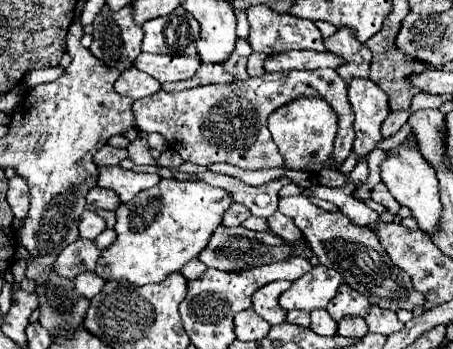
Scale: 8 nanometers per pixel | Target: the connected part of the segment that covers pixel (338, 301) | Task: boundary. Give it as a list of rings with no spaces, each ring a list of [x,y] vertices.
[[[342,284],[338,294],[330,300],[326,310],[336,322],[346,316],[362,316],[364,318],[370,310],[370,302],[360,292],[352,290],[348,284]]]

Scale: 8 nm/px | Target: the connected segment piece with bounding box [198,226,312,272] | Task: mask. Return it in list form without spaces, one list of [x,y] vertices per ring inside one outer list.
[[[236,226],[236,228],[216,228],[208,246],[198,254],[198,258],[206,264],[206,266],[214,266],[218,270],[244,270],[246,266],[254,266],[254,264],[264,264],[264,262],[276,262],[276,260],[284,260],[292,254],[304,256],[304,258],[312,258],[312,250],[306,246],[304,240],[294,242],[294,248],[286,248],[284,240],[280,236],[270,236],[264,232],[254,232],[254,230],[246,230],[244,226]]]

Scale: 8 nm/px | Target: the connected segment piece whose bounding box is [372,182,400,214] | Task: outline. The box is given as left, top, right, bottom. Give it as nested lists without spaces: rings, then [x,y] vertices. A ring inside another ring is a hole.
[[[382,182],[372,190],[372,200],[376,200],[378,204],[382,204],[390,214],[396,214],[398,208],[400,208],[400,204],[392,198],[392,194],[388,192],[388,188]]]

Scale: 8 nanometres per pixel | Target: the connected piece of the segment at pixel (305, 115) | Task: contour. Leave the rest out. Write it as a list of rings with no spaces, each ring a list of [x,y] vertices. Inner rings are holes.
[[[302,98],[278,108],[272,118],[268,118],[268,128],[272,140],[278,144],[282,156],[286,158],[288,170],[320,172],[334,150],[334,136],[338,132],[336,112],[320,98]]]

